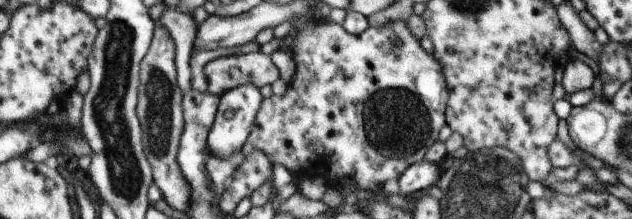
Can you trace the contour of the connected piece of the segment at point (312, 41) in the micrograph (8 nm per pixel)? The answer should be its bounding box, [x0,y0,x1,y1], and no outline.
[246,20,447,190]

